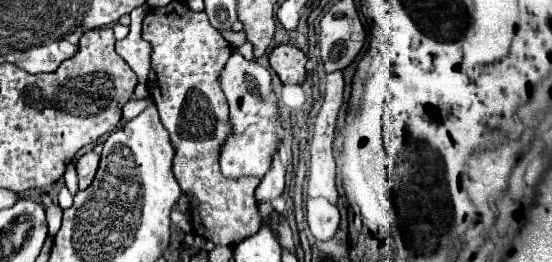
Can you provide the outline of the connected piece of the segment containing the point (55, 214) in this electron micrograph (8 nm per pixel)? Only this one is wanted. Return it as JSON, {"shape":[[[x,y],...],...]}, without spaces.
{"shape":[[[43,194],[43,204],[47,206],[47,220],[49,220],[49,236],[53,238],[61,226],[61,208],[53,206],[51,198],[47,194]]]}

